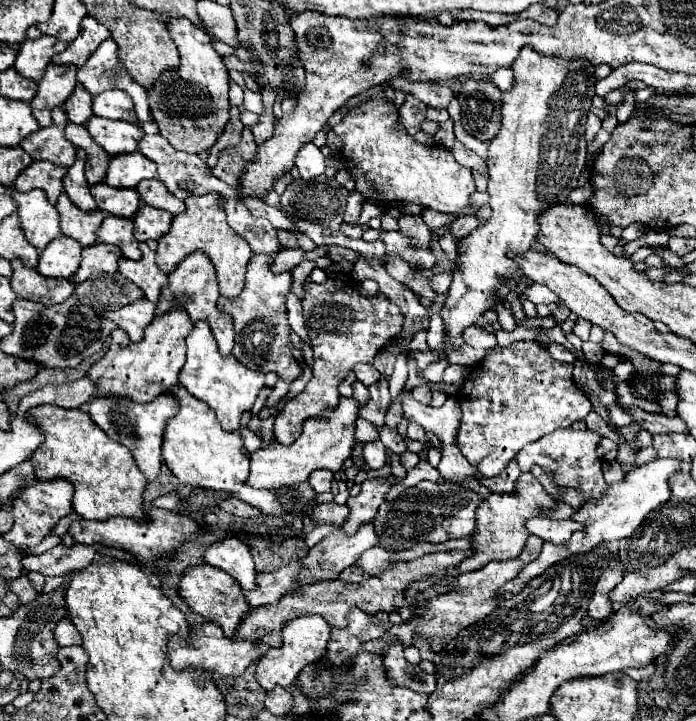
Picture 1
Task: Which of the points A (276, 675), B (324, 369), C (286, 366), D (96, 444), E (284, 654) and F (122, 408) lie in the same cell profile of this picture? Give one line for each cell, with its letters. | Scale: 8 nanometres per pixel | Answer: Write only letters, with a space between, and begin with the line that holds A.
A E
B
C
D
F

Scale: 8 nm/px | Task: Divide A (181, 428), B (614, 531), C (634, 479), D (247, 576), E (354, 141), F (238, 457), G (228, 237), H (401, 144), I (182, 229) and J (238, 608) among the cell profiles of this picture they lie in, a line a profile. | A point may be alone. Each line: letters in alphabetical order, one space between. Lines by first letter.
A F
B C
D
E H
G I
J

